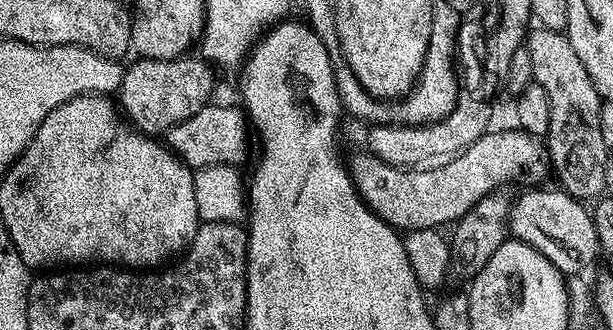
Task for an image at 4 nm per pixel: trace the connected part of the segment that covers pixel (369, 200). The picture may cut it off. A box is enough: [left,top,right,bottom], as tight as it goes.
[346,128,550,232]

